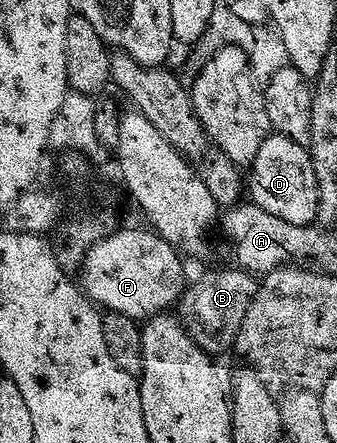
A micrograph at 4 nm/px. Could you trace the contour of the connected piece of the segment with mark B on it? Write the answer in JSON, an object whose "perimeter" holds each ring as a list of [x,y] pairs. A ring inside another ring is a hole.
{"perimeter":[[[237,267],[222,268],[219,272],[210,272],[198,285],[187,287],[178,297],[176,314],[186,327],[186,333],[200,346],[200,350],[210,353],[211,356],[221,357],[221,352],[230,352],[234,346],[234,339],[240,330],[240,322],[244,322],[244,316],[248,314],[248,306],[258,293],[259,281],[251,273]]]}

